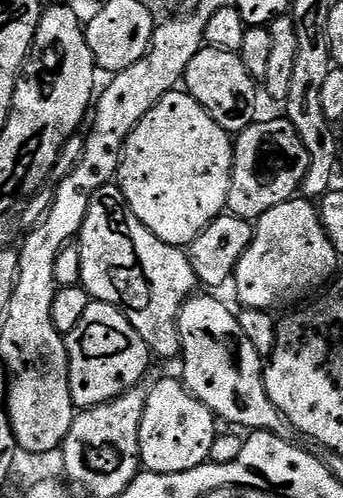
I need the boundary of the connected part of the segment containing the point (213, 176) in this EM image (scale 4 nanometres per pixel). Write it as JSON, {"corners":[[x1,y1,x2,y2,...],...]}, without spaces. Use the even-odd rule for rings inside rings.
{"corners":[[173,91,162,99,158,99,156,106,140,120,138,127,134,127,134,131,126,139,124,153,120,157,120,170,116,172,115,180,119,184,122,195,126,195,126,203,130,203,130,211,134,211,137,219,152,234,158,239,162,239,162,243,166,243,167,245,187,247,192,244,194,239,198,239,198,235,202,235,202,231,206,231,206,227,210,227,210,223,214,219,218,219,227,210,228,196,230,195,230,179,232,178,233,148,234,141,229,133,187,91]]}

